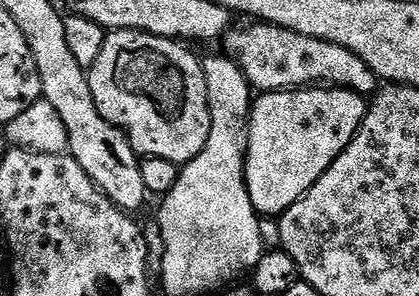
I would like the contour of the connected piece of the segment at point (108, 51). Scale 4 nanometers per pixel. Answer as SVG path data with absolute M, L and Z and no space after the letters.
M107 32L105 46L101 46L101 54L97 54L97 62L87 73L89 90L93 90L93 102L97 102L97 110L105 122L120 128L133 146L135 155L142 158L166 158L177 165L185 165L201 150L205 150L205 142L209 142L209 98L205 86L203 60L190 52L186 43L178 40L166 40L144 32Z

